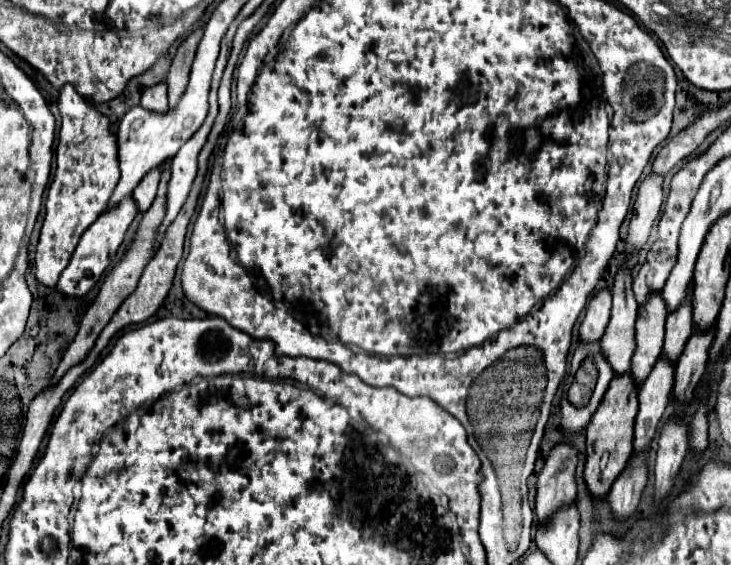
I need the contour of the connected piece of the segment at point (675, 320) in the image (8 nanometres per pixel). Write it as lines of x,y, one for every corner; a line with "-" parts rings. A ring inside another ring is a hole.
687,289
687,301
683,301
683,305
679,305
679,309
675,309
675,313
667,317
665,345
663,345
665,357
669,357
671,361
677,361
691,331
693,331
691,329
691,289

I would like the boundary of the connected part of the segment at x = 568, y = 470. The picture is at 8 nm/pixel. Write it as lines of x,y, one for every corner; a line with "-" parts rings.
567,441
557,443
551,449
545,467
537,479
535,513
539,521
545,521
561,505
575,501
577,495
575,471
577,471
577,449

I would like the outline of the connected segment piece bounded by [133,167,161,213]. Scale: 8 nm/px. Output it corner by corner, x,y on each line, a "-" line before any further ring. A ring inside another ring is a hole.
159,167
151,169
151,173
147,173
147,177
143,177
143,181
139,181
139,185
135,187
135,201
139,205
139,211
147,211
155,199
155,191
157,191
157,185
159,185

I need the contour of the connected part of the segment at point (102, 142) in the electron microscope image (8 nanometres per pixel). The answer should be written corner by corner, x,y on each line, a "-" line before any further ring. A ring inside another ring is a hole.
63,85
59,91
57,107
61,111
61,131
57,145
57,169
55,179
49,185
47,201
45,201
45,219
39,235
39,245
35,251
35,277
39,283
47,287
55,287
63,269
69,265
69,259
83,235
83,231
103,213
103,205
107,205
107,197
111,197
111,189
115,189
115,181
119,181
119,163
115,161
115,133
111,131
111,121
103,115
93,101
79,97
73,85

